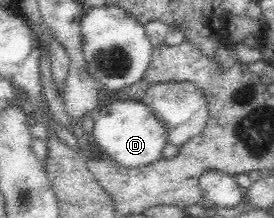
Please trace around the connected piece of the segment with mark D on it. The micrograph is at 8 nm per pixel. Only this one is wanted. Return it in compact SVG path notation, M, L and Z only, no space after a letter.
M114 101L100 109L95 117L93 135L102 150L102 156L125 167L136 168L151 165L162 158L164 147L169 144L168 129L148 105L136 101Z

